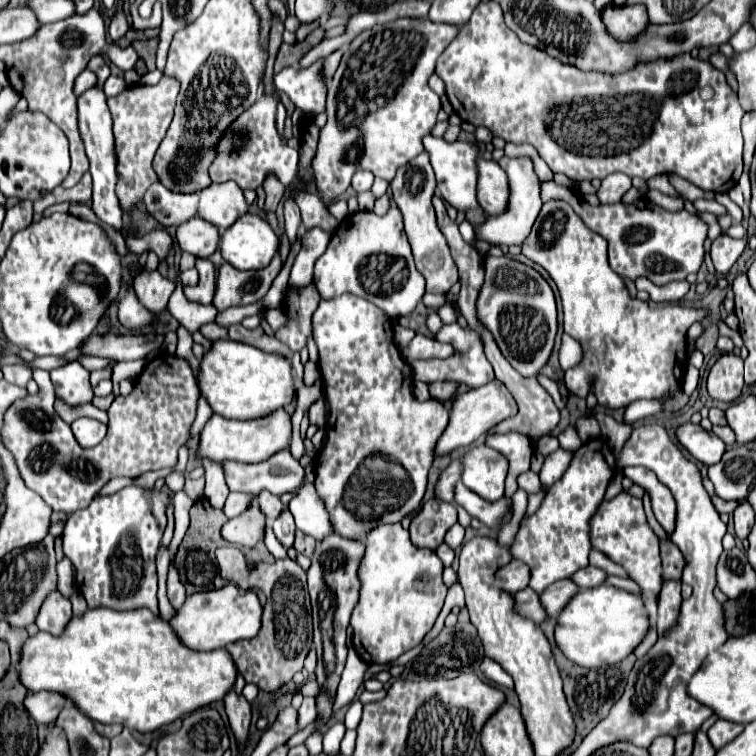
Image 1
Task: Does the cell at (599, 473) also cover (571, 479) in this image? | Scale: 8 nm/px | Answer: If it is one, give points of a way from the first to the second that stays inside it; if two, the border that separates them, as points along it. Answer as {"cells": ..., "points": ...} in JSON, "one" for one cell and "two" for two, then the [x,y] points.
{"cells":"one","points":[[585,478]]}

